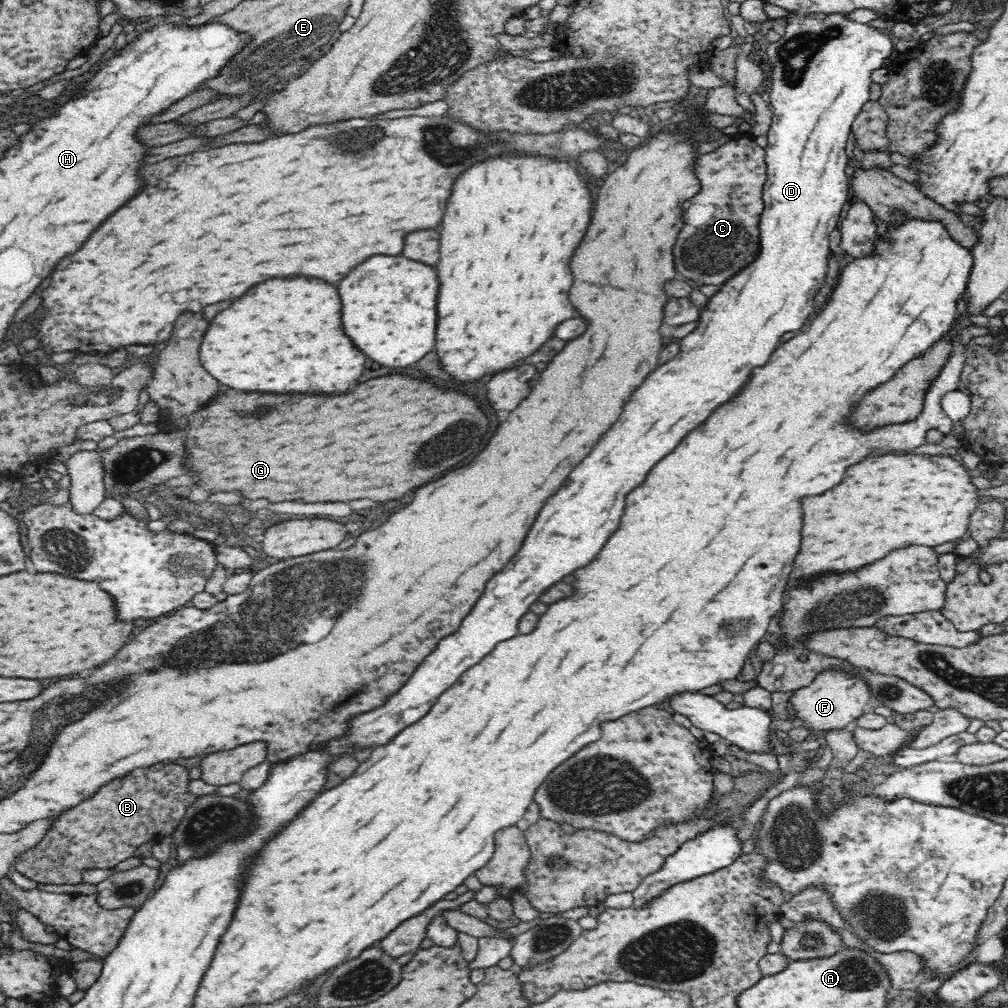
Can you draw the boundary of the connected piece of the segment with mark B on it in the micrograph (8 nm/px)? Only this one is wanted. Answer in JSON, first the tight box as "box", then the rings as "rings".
{"box":[14,763,198,884],"rings":[[[156,763],[148,768],[136,768],[130,774],[102,786],[92,798],[62,813],[31,849],[16,857],[14,866],[20,874],[40,884],[80,884],[82,872],[88,868],[112,870],[122,860],[132,858],[138,846],[172,836],[176,826],[182,823],[186,810],[198,797],[190,793],[190,781],[186,767],[178,764]]]}

